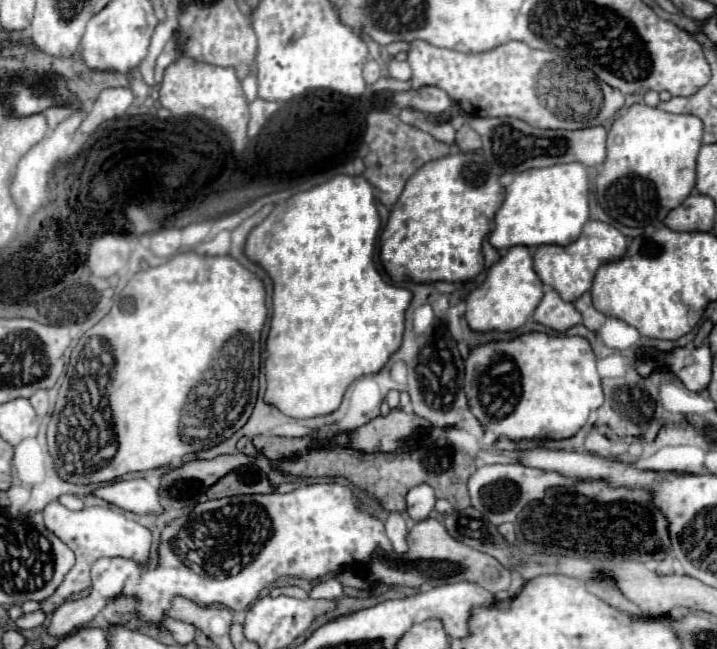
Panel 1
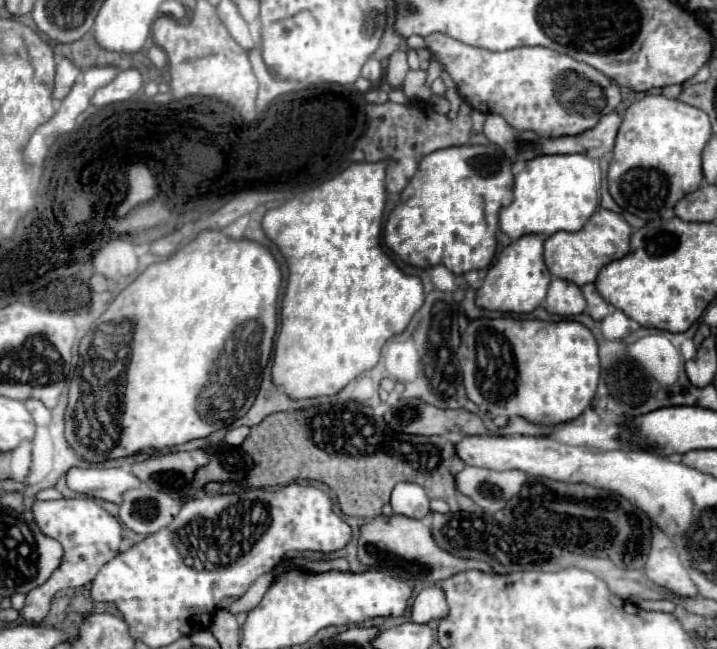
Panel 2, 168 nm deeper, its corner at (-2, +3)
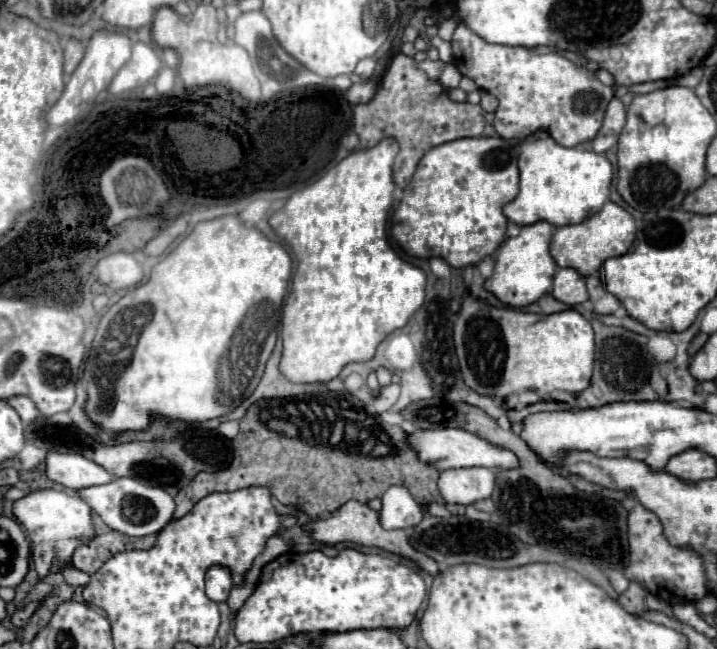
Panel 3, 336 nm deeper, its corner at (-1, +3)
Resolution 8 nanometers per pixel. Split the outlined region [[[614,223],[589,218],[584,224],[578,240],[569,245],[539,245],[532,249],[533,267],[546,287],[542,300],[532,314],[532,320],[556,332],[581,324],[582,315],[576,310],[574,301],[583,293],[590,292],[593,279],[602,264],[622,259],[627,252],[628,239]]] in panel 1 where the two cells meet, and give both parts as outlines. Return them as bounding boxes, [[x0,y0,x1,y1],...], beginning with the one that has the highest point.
[[532,218,628,303],[531,288,582,333]]

